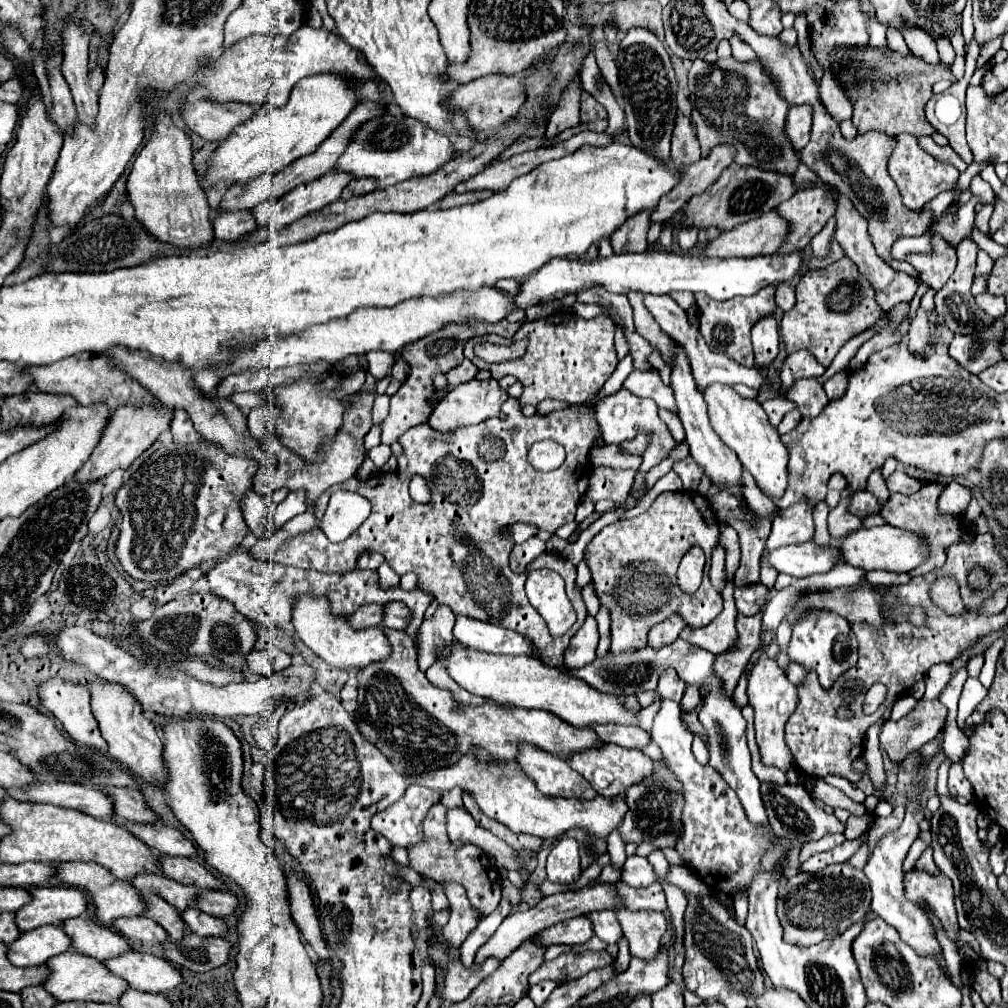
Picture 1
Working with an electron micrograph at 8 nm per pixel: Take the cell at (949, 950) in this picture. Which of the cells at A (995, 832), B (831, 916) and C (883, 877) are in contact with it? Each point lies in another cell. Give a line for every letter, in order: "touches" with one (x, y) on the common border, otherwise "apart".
A: apart
B: apart
C: touches (938, 942)

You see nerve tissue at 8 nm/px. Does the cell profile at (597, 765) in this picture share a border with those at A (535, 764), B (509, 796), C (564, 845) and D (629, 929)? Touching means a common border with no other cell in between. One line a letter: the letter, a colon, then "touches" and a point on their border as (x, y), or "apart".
A: touches (584, 777)
B: touches (610, 796)
C: apart
D: apart

